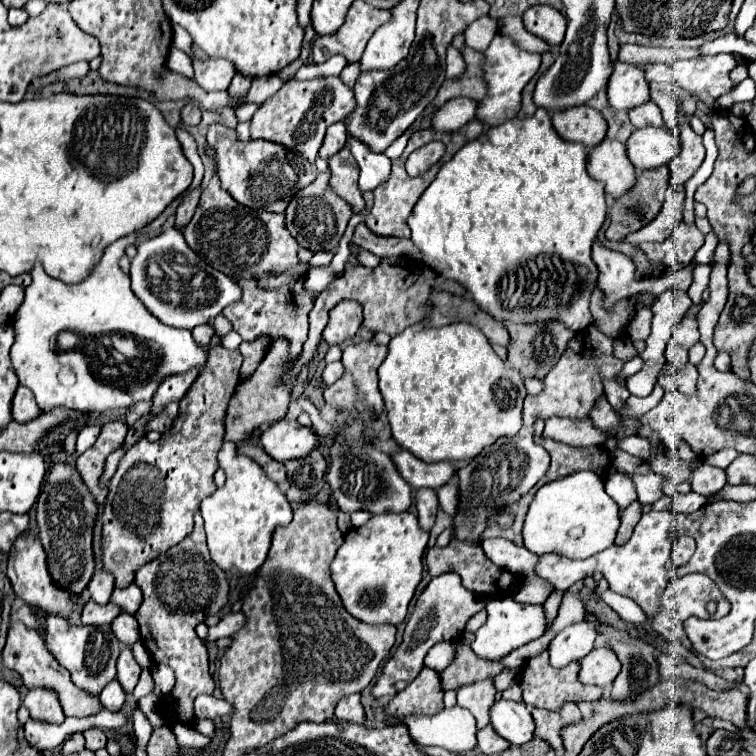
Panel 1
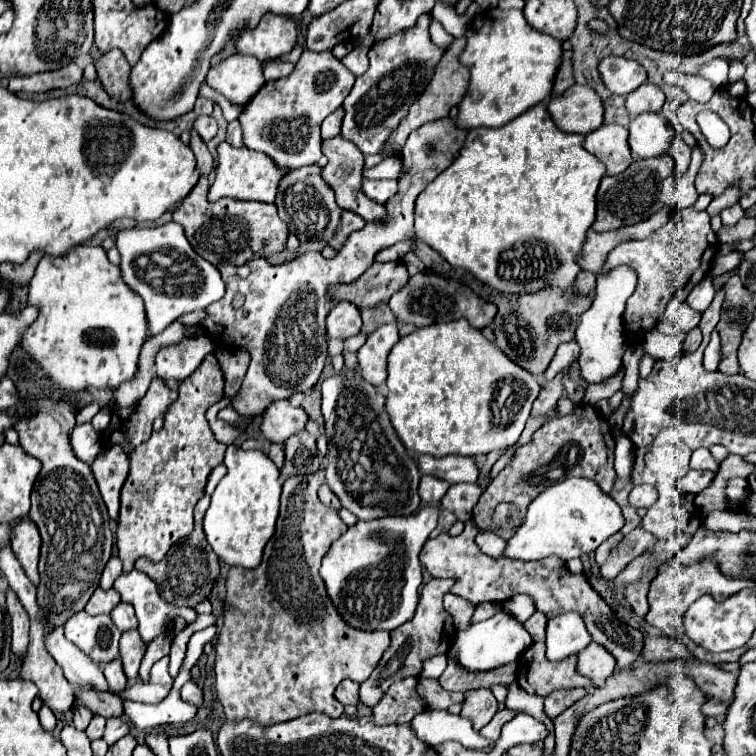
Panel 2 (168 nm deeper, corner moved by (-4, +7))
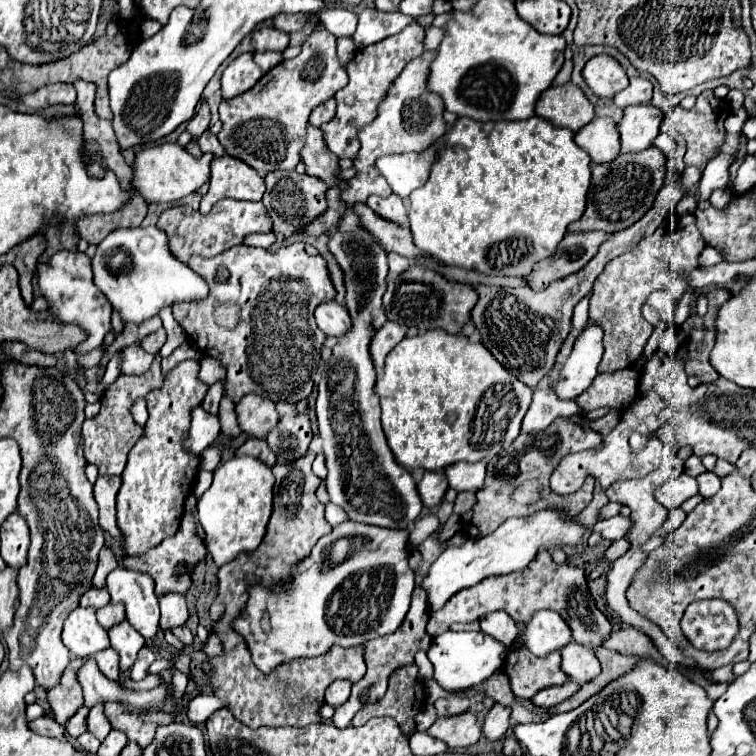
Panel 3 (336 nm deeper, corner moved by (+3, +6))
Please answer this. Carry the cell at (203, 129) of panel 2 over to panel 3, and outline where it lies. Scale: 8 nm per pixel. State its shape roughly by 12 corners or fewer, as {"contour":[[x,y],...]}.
{"contour":[[209,130],[197,140],[203,152],[221,156],[225,150]]}

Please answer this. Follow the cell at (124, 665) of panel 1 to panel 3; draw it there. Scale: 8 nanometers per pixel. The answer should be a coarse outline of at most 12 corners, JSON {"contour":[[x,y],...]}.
{"contour":[[121,622],[109,630],[121,672],[133,666],[143,636]]}

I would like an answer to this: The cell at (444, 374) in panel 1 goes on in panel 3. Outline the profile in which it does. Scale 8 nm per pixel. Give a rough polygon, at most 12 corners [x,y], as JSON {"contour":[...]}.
{"contour":[[403,338],[375,384],[395,460],[493,458],[533,390],[481,342]]}

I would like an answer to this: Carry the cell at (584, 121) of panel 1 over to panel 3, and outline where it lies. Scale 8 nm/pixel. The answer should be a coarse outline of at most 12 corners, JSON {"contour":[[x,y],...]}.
{"contour":[[571,82],[547,88],[535,114],[579,132],[595,118],[593,104]]}

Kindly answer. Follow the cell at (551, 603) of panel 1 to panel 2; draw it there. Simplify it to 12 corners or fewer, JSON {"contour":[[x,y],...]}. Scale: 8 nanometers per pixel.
{"contour":[[536,611],[524,627],[532,641],[544,641],[546,621],[540,611]]}

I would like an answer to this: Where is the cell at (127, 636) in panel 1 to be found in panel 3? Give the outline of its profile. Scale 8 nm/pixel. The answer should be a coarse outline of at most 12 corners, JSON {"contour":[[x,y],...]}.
{"contour":[[107,604],[97,610],[105,630],[125,620],[121,604]]}

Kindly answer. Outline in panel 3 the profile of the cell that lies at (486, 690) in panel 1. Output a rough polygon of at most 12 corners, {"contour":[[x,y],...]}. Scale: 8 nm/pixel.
{"contour":[[473,710],[441,716],[429,736],[465,748],[481,738]]}

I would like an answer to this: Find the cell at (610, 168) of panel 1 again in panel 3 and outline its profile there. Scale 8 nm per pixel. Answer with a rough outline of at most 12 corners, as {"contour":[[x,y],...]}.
{"contour":[[595,118],[575,134],[595,164],[619,156],[611,118]]}

